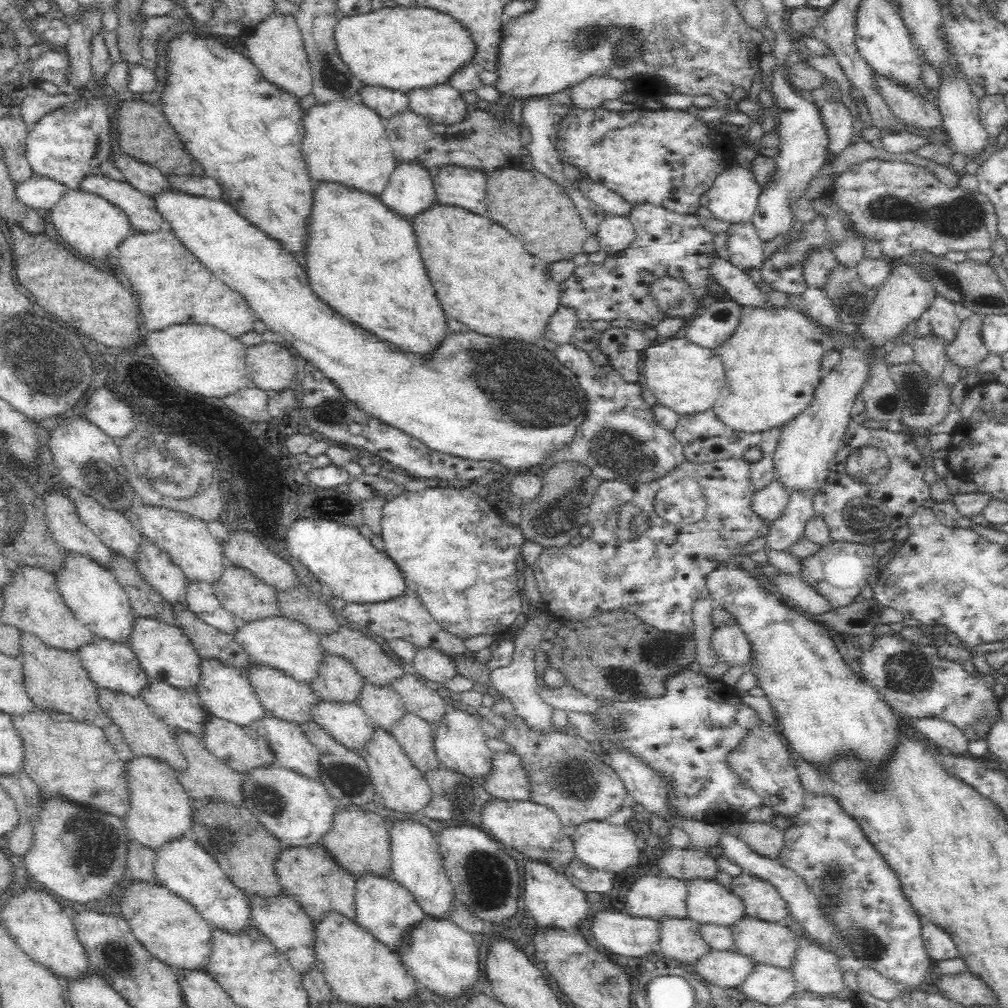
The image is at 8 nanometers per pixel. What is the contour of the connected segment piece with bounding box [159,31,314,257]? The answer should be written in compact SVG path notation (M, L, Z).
M188 31L174 34L166 46L166 82L159 108L164 118L177 132L187 152L204 166L210 178L218 181L225 201L298 257L302 255L304 224L312 206L314 187L300 152L305 133L300 99L296 93L287 92L264 78L250 56L236 52L207 31L201 36Z

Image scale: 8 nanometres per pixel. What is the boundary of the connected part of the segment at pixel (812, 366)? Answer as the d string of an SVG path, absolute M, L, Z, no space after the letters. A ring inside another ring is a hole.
M789 302L784 306L741 305L739 321L732 336L714 350L726 366L726 384L713 406L720 421L737 431L753 433L781 427L792 420L808 408L813 399L814 389L821 379L821 358L836 348L831 340L814 321Z

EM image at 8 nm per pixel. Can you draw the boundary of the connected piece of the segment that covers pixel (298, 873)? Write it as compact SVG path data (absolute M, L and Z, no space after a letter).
M320 844L280 849L273 862L279 887L292 895L313 920L320 920L326 911L336 911L355 920L355 875L342 867Z

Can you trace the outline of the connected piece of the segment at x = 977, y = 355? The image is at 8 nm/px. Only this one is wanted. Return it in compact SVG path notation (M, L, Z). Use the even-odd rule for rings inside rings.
M973 313L962 320L956 340L946 346L948 358L961 370L973 369L988 356L988 347L982 339L984 316Z

